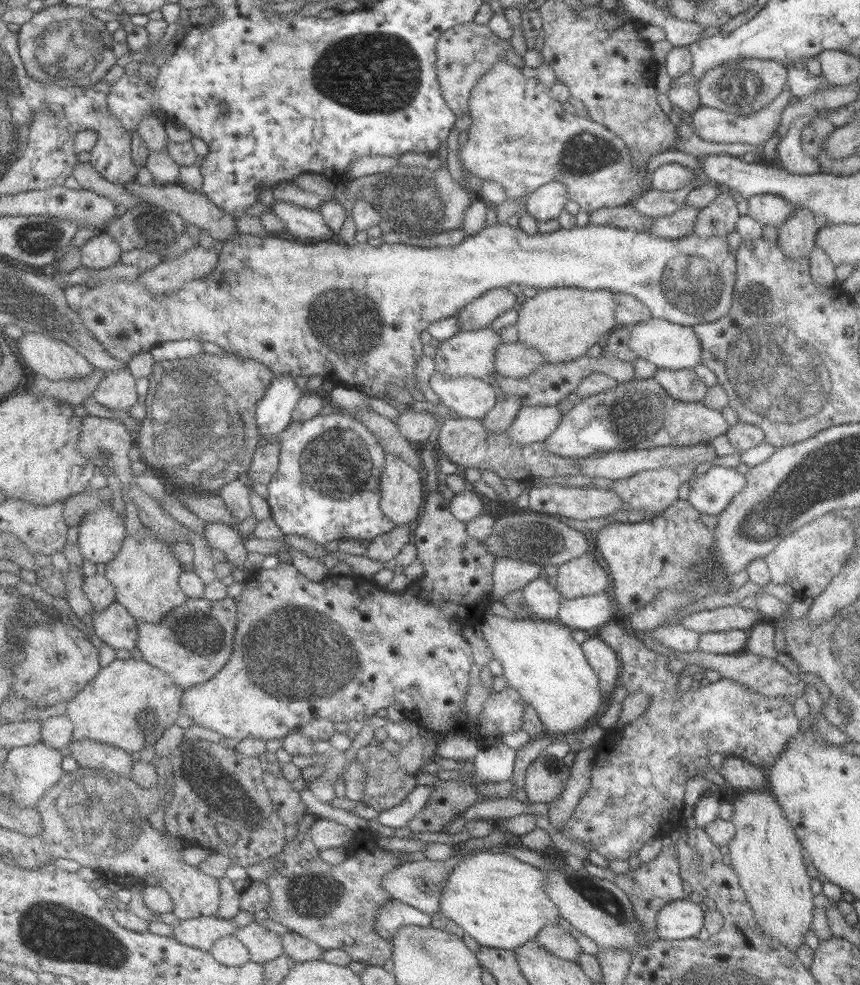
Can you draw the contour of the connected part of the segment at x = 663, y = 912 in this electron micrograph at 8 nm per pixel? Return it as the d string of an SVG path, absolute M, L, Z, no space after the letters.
M688 898L672 900L664 904L656 914L654 934L661 940L690 939L695 941L699 930L704 927L700 904Z

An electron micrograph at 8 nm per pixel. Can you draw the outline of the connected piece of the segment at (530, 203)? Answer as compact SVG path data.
M551 182L527 198L526 211L538 221L559 219L570 199L569 189L563 182Z

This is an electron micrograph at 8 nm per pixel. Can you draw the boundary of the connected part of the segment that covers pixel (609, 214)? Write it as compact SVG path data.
M630 204L620 207L601 207L596 211L588 213L589 225L611 225L614 227L623 227L628 229L637 229L647 232L650 230L654 219L638 213Z

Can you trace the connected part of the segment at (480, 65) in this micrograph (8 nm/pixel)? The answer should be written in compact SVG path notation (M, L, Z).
M473 21L450 28L441 35L437 52L438 61L436 63L442 92L445 101L459 119L464 116L473 117L472 90L479 79L487 74L498 60L507 59L518 67L525 67L522 56L515 52L513 44L493 32L488 23L477 24Z

